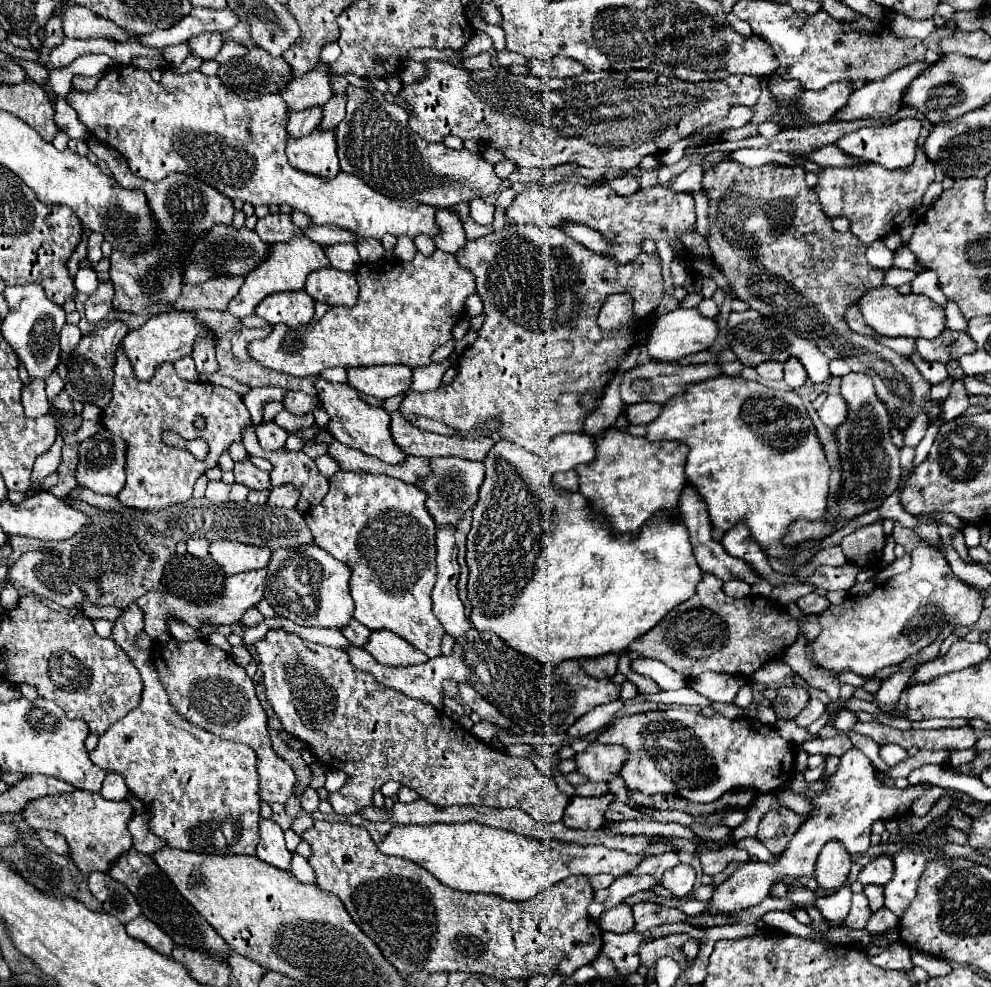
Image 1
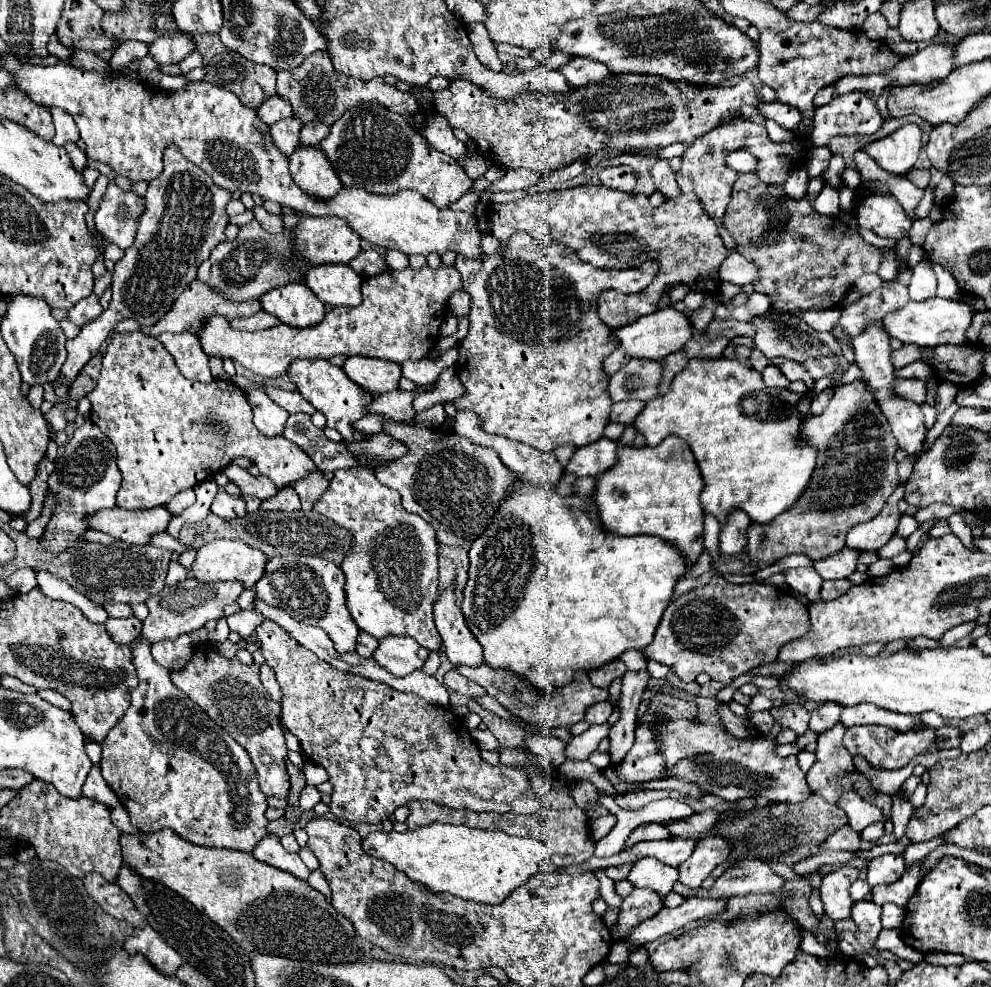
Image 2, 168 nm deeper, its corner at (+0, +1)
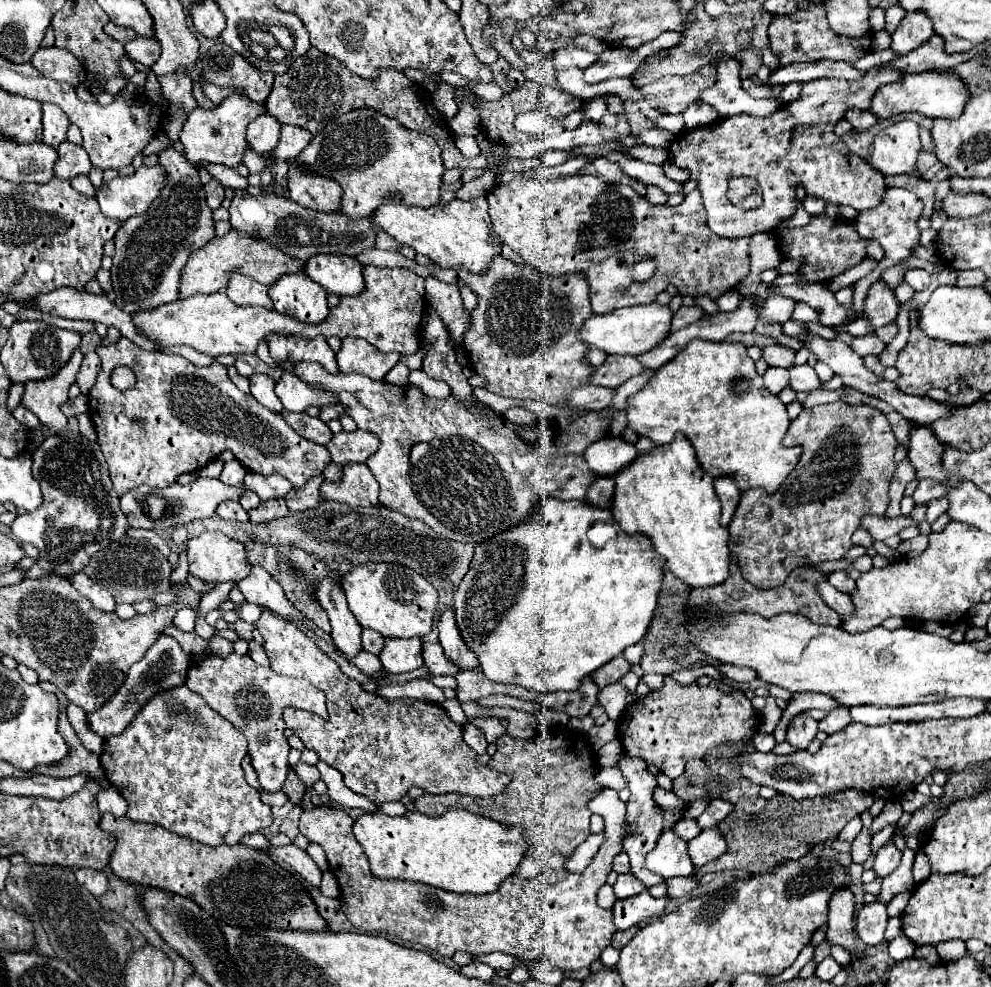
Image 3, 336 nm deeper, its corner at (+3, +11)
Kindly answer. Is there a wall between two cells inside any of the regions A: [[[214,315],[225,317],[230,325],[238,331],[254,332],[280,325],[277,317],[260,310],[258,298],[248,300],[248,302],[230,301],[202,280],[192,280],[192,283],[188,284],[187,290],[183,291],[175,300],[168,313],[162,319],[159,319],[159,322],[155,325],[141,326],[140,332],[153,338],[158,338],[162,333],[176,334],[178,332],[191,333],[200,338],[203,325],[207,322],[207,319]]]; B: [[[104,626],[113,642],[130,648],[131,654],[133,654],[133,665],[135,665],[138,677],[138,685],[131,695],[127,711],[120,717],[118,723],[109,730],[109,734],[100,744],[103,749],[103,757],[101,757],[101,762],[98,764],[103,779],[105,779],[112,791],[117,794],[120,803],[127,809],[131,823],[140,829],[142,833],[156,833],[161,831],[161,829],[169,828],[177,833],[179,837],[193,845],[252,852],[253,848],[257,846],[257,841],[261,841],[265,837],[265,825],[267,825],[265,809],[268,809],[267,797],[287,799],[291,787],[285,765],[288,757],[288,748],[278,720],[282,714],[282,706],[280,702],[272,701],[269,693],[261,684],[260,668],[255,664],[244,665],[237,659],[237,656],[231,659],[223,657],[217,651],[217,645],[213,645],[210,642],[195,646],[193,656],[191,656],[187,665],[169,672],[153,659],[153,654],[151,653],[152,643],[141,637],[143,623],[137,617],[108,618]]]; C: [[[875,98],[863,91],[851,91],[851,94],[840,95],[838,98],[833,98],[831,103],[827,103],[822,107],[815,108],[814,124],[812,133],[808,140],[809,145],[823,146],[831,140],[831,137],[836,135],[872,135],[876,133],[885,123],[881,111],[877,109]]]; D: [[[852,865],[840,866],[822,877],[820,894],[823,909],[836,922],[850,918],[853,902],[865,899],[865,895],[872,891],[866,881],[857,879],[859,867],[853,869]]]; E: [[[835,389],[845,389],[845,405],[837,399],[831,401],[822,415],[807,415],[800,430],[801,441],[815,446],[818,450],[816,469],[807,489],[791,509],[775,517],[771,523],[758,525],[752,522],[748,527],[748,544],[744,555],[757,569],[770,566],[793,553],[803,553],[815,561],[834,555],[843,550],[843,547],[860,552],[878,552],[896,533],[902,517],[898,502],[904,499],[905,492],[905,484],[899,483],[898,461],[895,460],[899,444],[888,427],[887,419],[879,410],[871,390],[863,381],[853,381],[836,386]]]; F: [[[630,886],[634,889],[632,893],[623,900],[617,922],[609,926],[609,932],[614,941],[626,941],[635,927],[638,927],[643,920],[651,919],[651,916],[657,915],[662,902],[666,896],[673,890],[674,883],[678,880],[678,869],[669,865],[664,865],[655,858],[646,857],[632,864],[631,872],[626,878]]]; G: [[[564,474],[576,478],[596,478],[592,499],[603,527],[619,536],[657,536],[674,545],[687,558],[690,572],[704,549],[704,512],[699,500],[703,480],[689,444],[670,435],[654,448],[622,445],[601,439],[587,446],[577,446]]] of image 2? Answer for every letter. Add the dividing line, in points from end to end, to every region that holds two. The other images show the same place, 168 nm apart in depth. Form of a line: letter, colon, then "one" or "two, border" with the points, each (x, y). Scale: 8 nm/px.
A: two, border (260, 310), (249, 316), (236, 317), (229, 321)
B: two, border (170, 672), (170, 680), (246, 752), (254, 766), (255, 778), (259, 789), (267, 796)
C: one
D: two, border (857, 880), (848, 888), (849, 897), (853, 901)
E: two, border (899, 483), (873, 518), (855, 524), (846, 533), (846, 546)
F: two, border (634, 888), (648, 888), (662, 901)
G: two, border (618, 443), (617, 460), (607, 470), (604, 470), (595, 477)

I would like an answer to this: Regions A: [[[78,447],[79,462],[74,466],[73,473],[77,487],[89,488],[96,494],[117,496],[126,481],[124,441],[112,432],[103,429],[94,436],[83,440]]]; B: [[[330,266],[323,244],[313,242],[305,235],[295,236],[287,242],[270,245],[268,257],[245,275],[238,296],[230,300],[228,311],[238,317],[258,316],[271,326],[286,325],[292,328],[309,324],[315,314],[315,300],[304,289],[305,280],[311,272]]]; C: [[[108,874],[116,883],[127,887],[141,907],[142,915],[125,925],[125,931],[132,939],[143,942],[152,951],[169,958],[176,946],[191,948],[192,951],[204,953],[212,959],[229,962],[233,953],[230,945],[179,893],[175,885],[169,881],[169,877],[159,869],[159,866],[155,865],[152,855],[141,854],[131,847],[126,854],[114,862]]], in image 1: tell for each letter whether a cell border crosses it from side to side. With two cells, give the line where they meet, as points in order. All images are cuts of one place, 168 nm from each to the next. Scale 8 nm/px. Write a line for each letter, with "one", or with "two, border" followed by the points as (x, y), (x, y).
A: one
B: two, border (303, 289), (269, 293), (254, 308), (254, 314)
C: two, border (142, 915), (144, 914), (153, 921), (169, 936), (175, 945)

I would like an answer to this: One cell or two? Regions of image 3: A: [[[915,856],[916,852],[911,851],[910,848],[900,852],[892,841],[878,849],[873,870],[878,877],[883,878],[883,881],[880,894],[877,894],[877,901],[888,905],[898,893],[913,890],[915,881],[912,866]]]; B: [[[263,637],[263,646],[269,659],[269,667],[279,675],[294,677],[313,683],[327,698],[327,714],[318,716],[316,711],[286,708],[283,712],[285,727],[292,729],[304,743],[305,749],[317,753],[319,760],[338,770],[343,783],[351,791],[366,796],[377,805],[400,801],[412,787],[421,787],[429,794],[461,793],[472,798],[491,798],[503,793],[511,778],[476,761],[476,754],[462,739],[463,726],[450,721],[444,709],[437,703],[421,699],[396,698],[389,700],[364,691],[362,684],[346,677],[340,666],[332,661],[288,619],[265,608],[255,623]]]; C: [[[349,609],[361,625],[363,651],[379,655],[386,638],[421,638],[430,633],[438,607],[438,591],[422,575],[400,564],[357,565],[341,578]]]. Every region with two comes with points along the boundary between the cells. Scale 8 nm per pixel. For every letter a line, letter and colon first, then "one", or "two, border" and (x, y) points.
A: two, border (902, 852), (897, 866), (882, 877)
B: one
C: two, border (363, 628), (372, 628), (385, 638)

